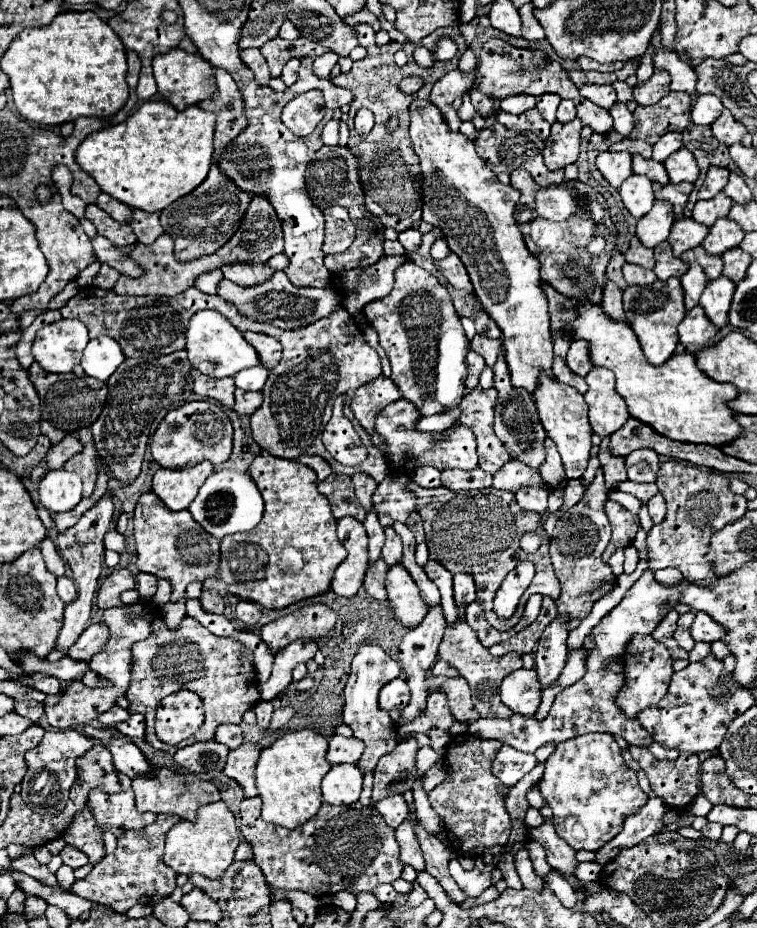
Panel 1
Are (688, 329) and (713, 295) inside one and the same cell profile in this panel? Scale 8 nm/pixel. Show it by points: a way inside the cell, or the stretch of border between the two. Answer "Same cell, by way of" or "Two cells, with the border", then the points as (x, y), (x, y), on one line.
Two cells, with the border (699, 304), (704, 308), (704, 311), (706, 312), (708, 319), (711, 321), (711, 324), (714, 324), (719, 328)

